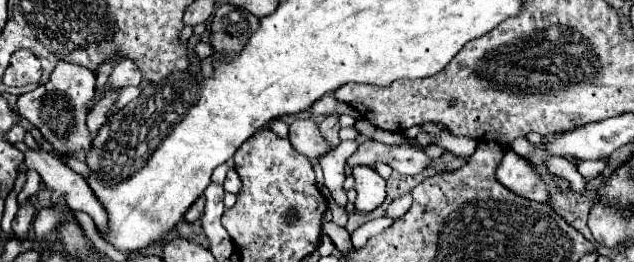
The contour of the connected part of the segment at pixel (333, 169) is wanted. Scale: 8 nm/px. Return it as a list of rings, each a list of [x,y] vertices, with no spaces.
[[[346,140],[340,142],[338,148],[334,148],[332,152],[328,152],[326,156],[320,158],[320,166],[324,175],[324,185],[326,188],[332,188],[332,198],[338,204],[346,204],[346,192],[343,190],[345,176],[346,158],[350,154],[354,154],[358,148],[356,140]]]

